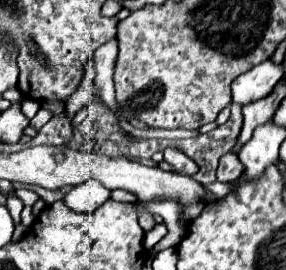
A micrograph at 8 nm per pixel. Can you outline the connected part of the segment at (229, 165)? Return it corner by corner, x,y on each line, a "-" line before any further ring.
227,152
227,154
219,160
217,180
219,180
219,182
235,182
241,174
243,174
243,164
241,164
241,160
237,158
235,152

